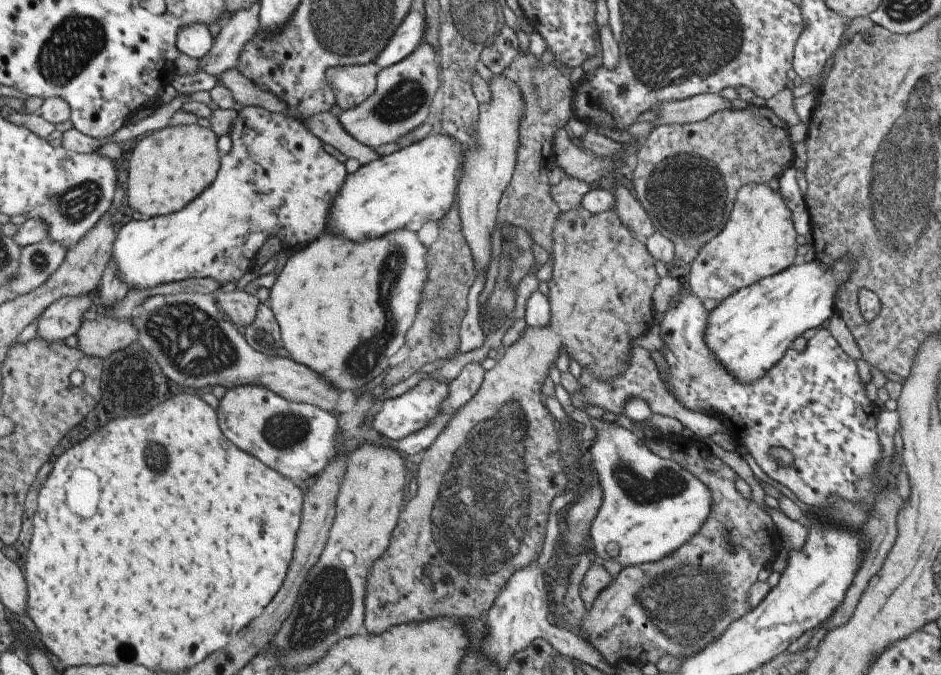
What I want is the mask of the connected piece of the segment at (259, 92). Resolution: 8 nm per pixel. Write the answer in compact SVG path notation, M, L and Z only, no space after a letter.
M233 67L215 76L215 86L223 86L231 92L231 98L242 106L259 106L269 112L285 112L285 104L277 100L271 92L257 88L247 78L243 78L239 71Z

